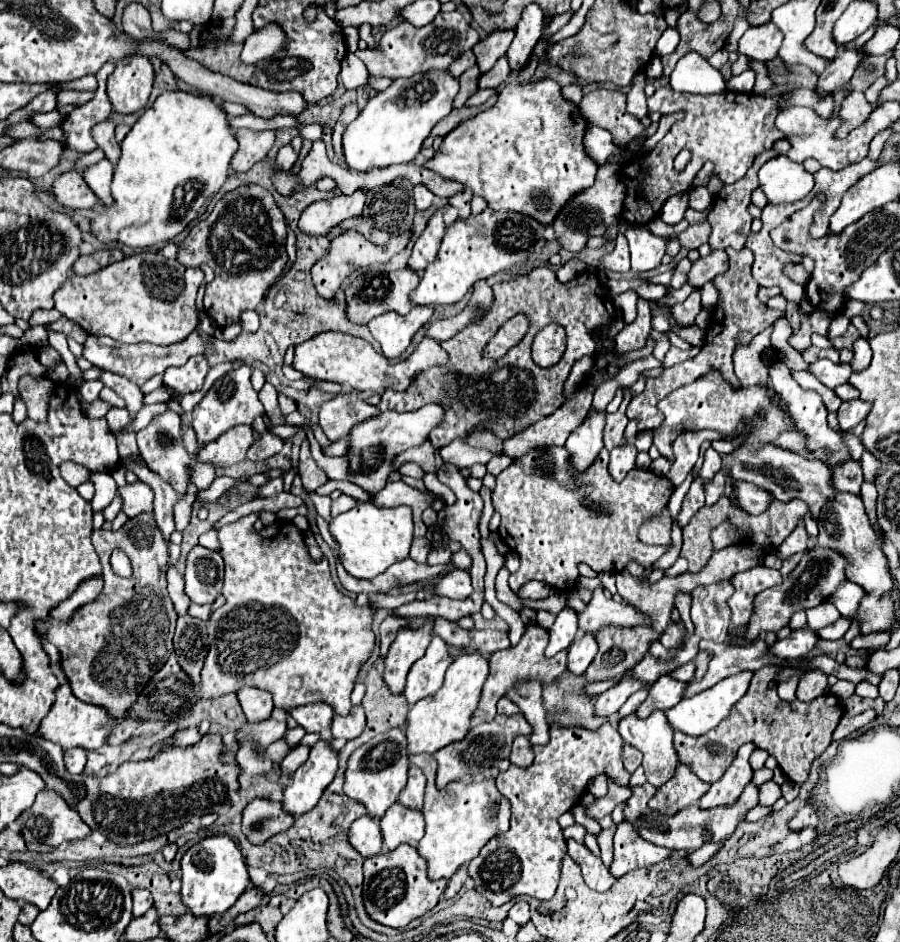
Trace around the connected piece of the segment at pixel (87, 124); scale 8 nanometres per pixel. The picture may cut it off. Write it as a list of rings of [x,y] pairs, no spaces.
[[[108,62],[102,70],[98,70],[98,74],[96,74],[98,90],[96,90],[94,98],[82,106],[76,106],[70,114],[66,114],[66,118],[62,122],[66,146],[78,154],[86,154],[86,152],[92,152],[98,148],[98,144],[92,140],[90,128],[98,122],[108,120],[112,114],[112,104],[106,96],[106,78],[112,70],[114,70],[112,62]]]

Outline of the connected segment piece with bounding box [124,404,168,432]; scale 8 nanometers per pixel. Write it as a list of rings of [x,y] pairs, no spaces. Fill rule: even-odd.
[[[150,404],[150,406],[144,406],[138,414],[132,416],[130,424],[126,424],[124,430],[126,430],[126,432],[138,432],[138,430],[142,430],[144,426],[148,426],[150,420],[152,420],[156,414],[166,412],[166,410],[168,410],[166,404]]]

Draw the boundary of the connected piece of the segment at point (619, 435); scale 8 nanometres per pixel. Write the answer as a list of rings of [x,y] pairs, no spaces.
[[[629,388],[624,389],[624,400],[620,405],[620,410],[616,414],[606,414],[606,426],[604,426],[604,446],[606,450],[612,450],[614,446],[624,442],[624,430],[628,424],[626,410],[632,395]]]

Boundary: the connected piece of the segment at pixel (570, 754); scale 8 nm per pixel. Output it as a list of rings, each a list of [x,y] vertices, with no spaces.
[[[604,722],[598,730],[588,730],[582,726],[552,724],[550,726],[550,742],[544,746],[532,746],[532,752],[536,758],[530,766],[522,768],[522,766],[512,764],[508,770],[498,774],[496,786],[512,804],[510,830],[494,836],[480,850],[480,854],[468,864],[468,872],[476,882],[476,890],[490,904],[502,906],[508,900],[512,900],[516,896],[524,896],[524,894],[538,898],[538,900],[550,900],[556,894],[556,888],[560,882],[560,862],[562,862],[562,856],[566,854],[566,840],[562,836],[562,828],[558,824],[558,818],[568,808],[572,808],[574,804],[580,802],[580,796],[584,794],[588,782],[598,774],[606,774],[612,782],[616,782],[620,786],[628,786],[630,772],[622,764],[622,748],[624,748],[624,740],[622,740],[620,732],[610,722]]]

